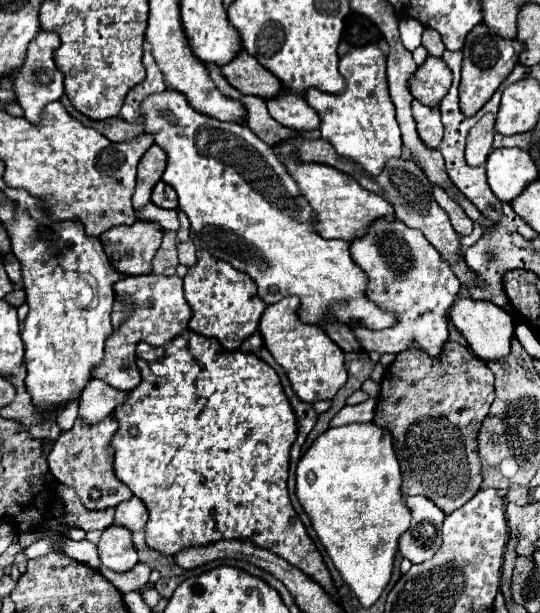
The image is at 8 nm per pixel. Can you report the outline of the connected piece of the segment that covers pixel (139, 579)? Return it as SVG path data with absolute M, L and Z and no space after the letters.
M138 563L128 573L112 573L112 571L104 569L104 565L100 565L98 571L104 573L104 577L108 581L112 581L112 585L116 585L116 589L120 589L120 593L130 593L130 591L140 591L148 583L152 569L146 563Z

